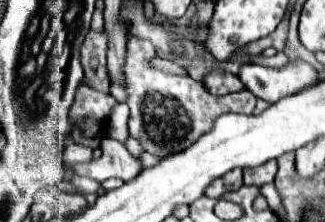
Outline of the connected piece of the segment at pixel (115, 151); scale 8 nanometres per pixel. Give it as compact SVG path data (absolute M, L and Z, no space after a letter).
M103 137L103 155L97 161L85 161L85 163L71 165L73 175L91 177L99 183L109 177L119 177L123 181L129 181L131 177L137 177L139 169L141 169L141 163L125 151L123 143L111 137Z

